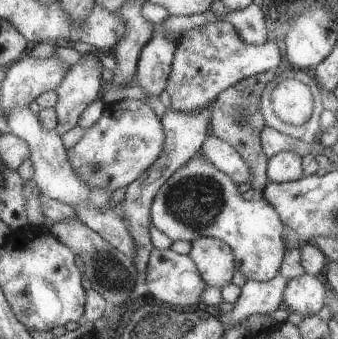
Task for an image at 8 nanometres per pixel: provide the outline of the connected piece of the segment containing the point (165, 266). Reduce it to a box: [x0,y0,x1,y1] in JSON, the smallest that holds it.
[142,248,207,310]

